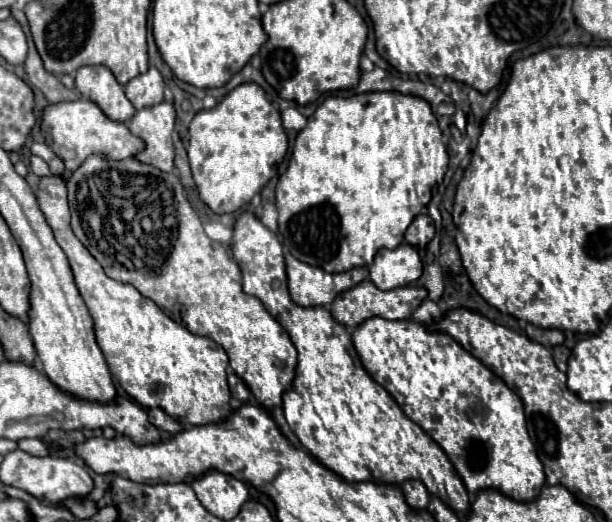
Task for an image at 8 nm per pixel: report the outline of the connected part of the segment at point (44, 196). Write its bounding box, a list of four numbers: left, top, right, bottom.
[36,175,232,427]

